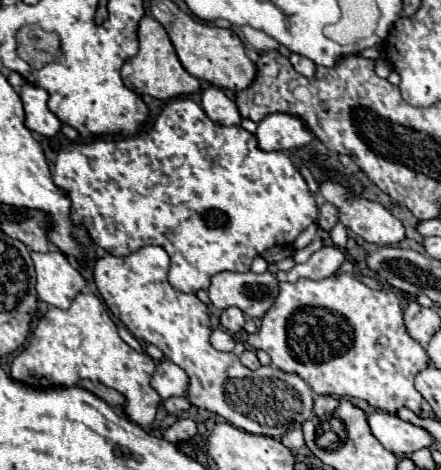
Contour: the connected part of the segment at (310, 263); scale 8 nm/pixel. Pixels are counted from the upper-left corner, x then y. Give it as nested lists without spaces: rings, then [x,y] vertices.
[[[324,246],[318,252],[314,252],[304,264],[296,264],[290,272],[276,272],[276,278],[280,282],[296,282],[298,278],[308,278],[308,280],[324,280],[336,274],[336,270],[342,266],[346,260],[344,250],[336,246]]]

